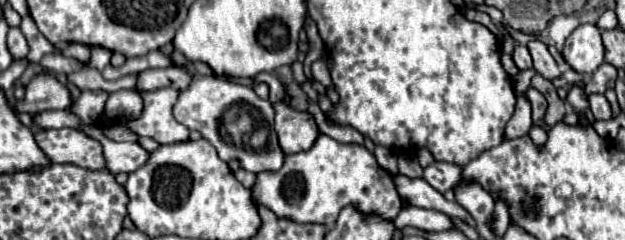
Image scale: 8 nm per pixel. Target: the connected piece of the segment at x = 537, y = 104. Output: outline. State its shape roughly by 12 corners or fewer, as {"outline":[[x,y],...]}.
{"outline":[[534,88],[526,90],[532,106],[532,122],[542,124],[546,98]]}

